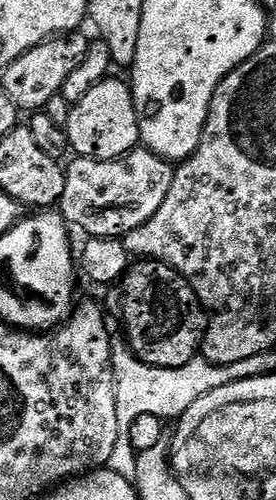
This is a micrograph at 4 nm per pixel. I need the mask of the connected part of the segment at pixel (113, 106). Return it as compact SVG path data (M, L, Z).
M108 78L97 82L81 102L70 105L71 121L69 125L69 135L71 137L71 152L76 157L84 156L94 160L120 160L122 156L128 156L134 148L140 147L139 123L137 122L137 106L131 93L130 83L126 79L115 80Z

